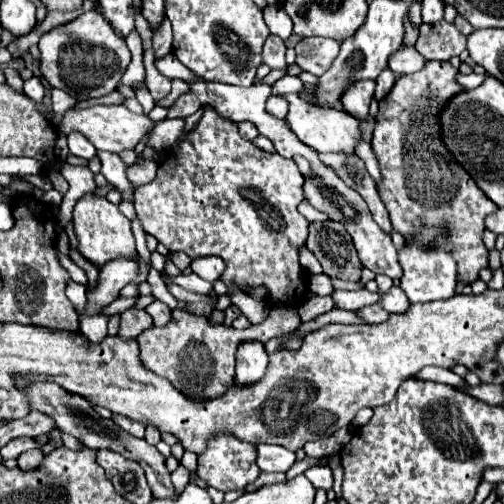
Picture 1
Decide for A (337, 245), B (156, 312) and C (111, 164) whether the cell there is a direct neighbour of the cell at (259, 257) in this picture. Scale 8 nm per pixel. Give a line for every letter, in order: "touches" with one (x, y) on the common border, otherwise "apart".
A: touches (307, 234)
B: apart
C: touches (135, 194)

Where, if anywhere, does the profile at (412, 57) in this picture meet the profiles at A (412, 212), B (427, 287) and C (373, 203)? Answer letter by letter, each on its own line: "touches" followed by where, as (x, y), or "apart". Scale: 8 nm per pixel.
A: touches (413, 72)
B: apart
C: apart

